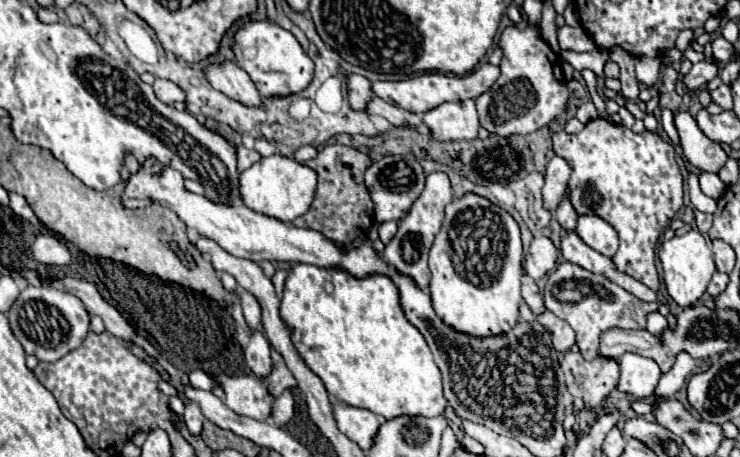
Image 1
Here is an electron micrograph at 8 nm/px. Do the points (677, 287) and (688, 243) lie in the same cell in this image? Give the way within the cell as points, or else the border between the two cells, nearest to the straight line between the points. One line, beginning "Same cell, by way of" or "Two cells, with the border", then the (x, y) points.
Same cell, by way of (686, 285), (688, 273)

